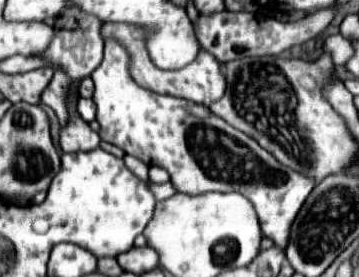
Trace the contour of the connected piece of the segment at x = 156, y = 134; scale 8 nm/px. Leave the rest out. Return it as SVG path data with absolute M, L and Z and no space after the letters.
M114 38L104 40L104 60L102 64L92 72L94 80L94 104L98 108L96 112L96 122L100 124L100 138L104 142L110 142L118 148L122 148L126 154L140 158L148 166L160 166L168 170L172 184L178 192L196 196L202 192L240 192L244 194L252 206L256 208L260 226L264 228L264 236L272 238L276 246L286 246L288 244L288 234L290 226L308 198L308 194L314 188L314 180L280 164L270 152L266 152L258 142L254 142L250 136L244 132L232 128L226 124L222 118L212 114L206 106L202 104L192 104L188 100L180 100L174 96L160 96L154 94L142 86L138 86L128 70L130 66L130 54L124 44L120 44Z

